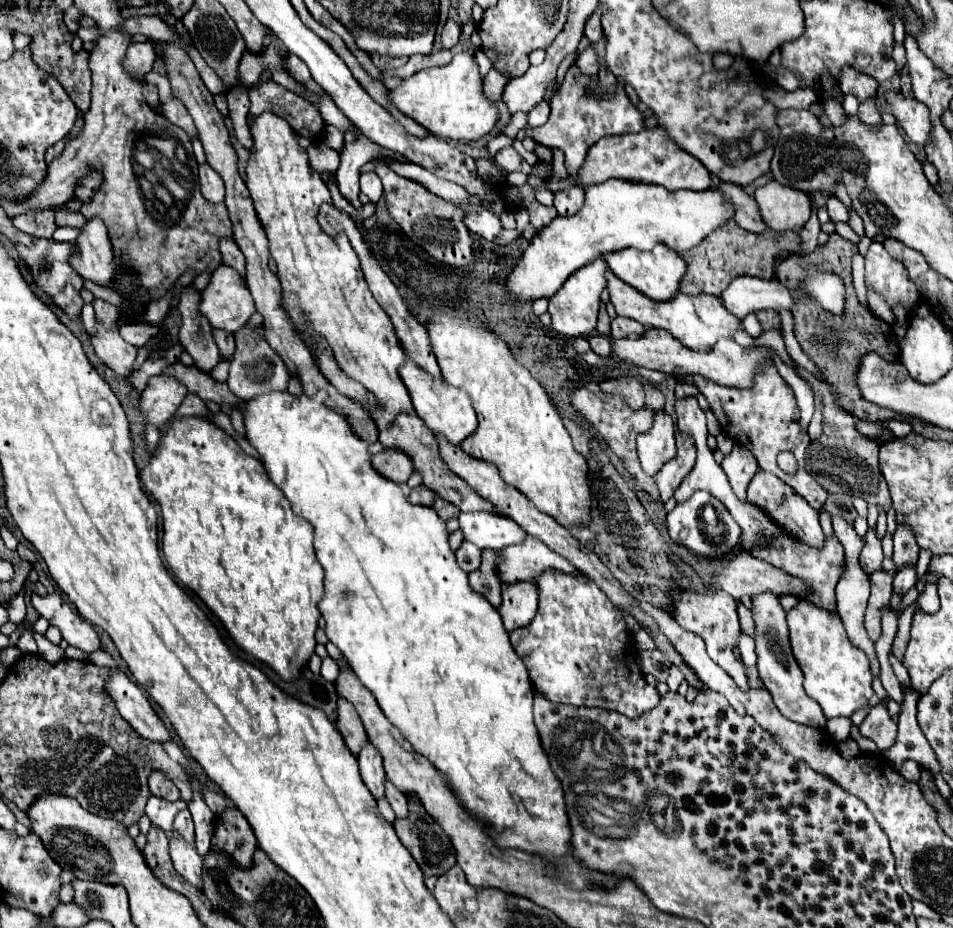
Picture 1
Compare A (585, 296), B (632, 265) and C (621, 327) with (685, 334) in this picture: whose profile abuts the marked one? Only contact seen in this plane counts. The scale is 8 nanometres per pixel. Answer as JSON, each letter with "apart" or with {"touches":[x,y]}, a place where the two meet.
{"A":{"touches":[605,277]},"B":{"touches":[640,291]},"C":{"touches":[633,319]}}

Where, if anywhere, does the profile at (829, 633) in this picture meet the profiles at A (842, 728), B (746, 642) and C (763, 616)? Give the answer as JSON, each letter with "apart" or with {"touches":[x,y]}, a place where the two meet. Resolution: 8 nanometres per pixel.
{"A":{"touches":[839,716]},"B":"apart","C":{"touches":[802,671]}}

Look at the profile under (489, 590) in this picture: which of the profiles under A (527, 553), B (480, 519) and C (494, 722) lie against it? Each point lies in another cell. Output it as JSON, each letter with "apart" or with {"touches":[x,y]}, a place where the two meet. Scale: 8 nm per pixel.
{"A":{"touches":[495,569]},"B":{"touches":[490,549]},"C":{"touches":[479,594]}}

